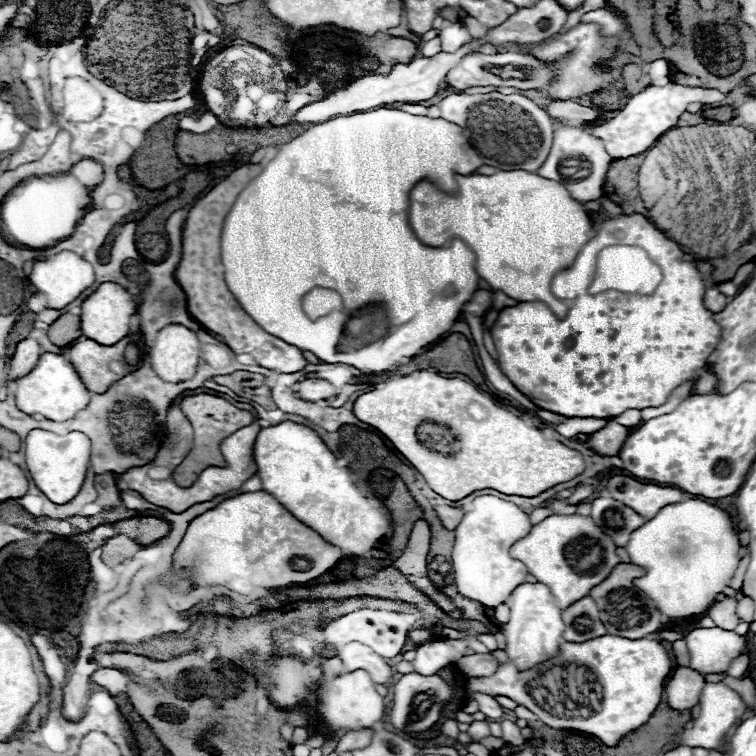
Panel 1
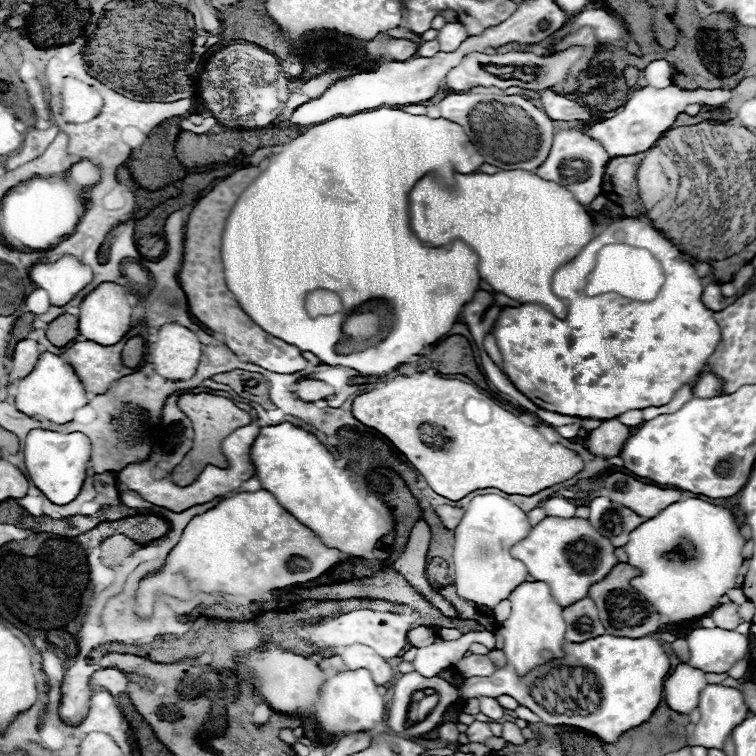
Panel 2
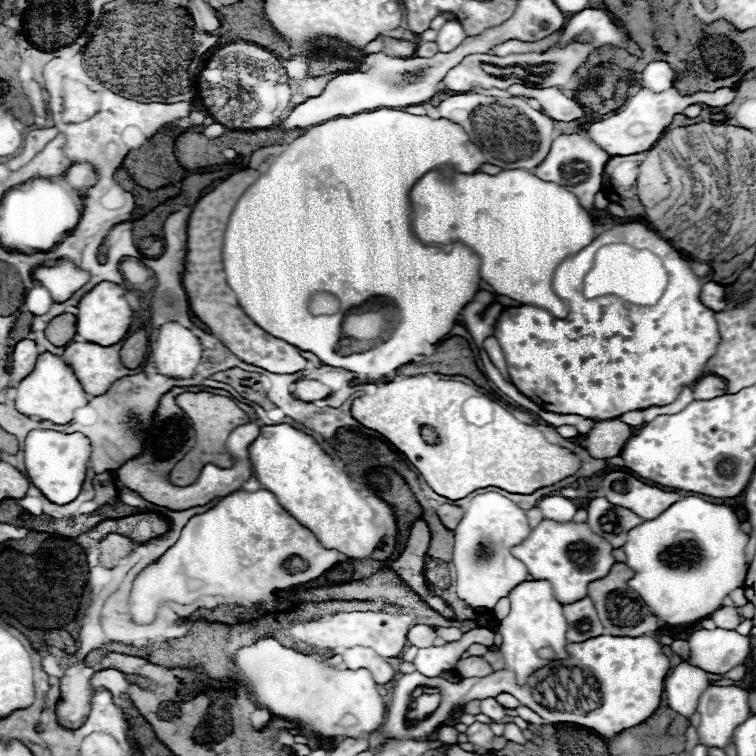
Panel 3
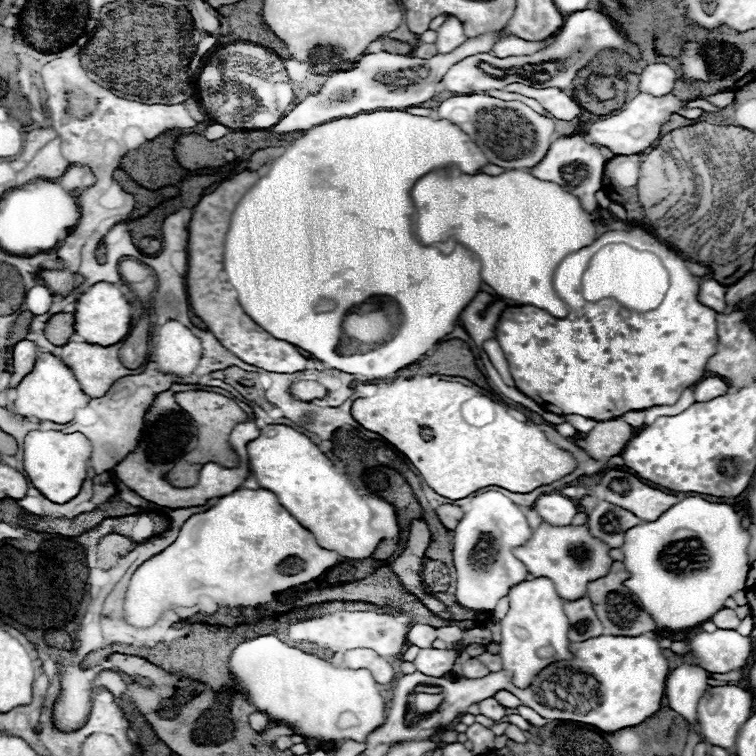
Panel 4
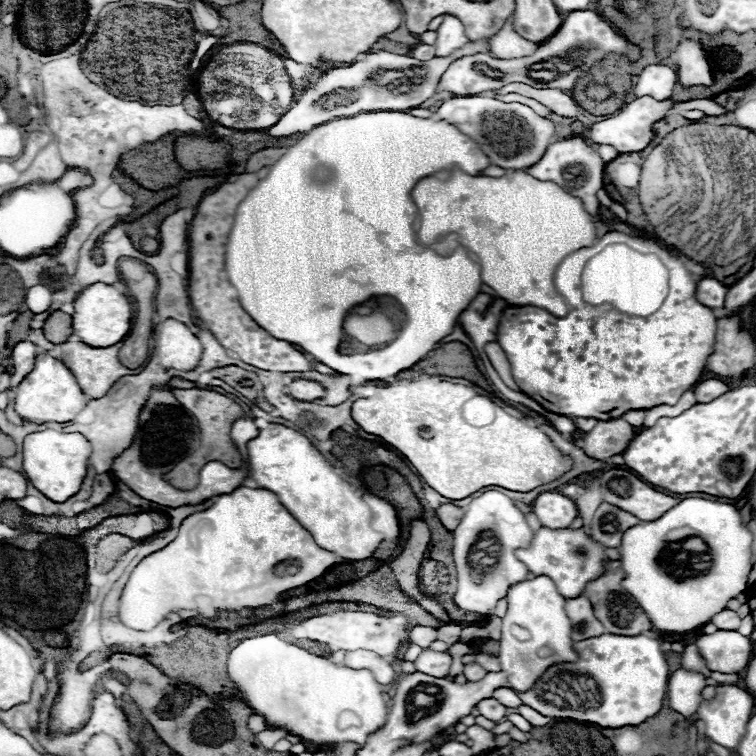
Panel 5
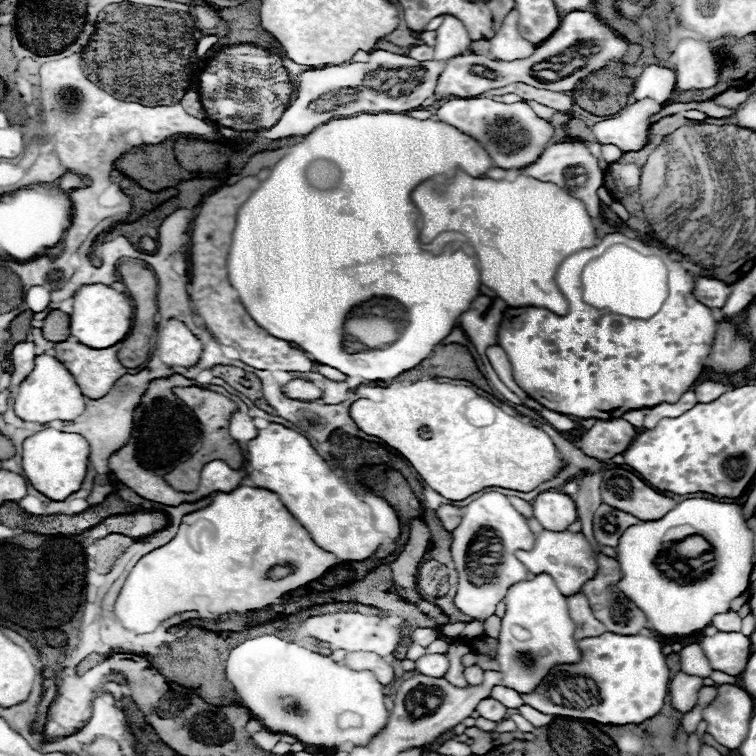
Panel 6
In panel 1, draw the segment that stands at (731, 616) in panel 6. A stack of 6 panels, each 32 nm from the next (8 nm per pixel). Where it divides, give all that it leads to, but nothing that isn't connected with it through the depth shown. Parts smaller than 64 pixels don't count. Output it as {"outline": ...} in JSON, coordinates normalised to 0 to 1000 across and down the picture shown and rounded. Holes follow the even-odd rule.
{"outline":[[[960,791],[950,799],[944,799],[937,810],[934,810],[950,831],[960,831],[960,833],[971,833],[981,820],[974,812],[974,794],[971,791]]]}

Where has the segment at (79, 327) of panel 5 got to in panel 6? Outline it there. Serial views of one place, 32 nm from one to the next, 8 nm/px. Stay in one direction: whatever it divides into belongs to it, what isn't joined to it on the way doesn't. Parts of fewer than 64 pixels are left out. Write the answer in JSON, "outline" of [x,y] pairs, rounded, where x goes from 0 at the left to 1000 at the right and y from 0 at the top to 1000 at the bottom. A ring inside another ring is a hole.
{"outline":[[[138,376],[108,378],[98,389],[98,410],[93,415],[93,444],[98,444],[106,455],[119,460],[143,460],[159,452],[175,431],[175,399],[167,389],[153,386]]]}

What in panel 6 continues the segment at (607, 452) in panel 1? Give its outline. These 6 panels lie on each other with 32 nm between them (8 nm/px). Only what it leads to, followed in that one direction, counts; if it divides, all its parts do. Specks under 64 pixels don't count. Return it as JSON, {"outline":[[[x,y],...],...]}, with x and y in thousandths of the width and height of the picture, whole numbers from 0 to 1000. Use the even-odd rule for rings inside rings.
{"outline":[[[788,556],[788,561],[772,571],[765,582],[765,593],[788,608],[804,608],[812,601],[823,601],[841,577],[841,566],[823,556]]]}

